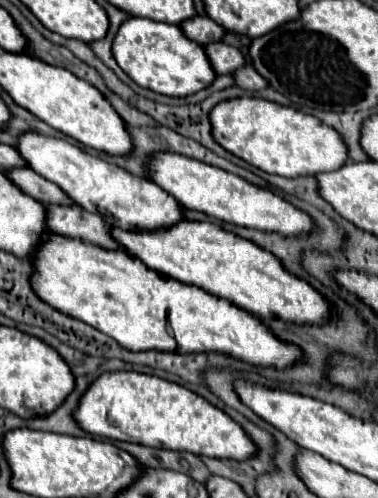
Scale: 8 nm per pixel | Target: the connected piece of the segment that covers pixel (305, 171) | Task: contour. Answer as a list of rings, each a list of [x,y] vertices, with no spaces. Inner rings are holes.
[[[244,96],[224,100],[212,108],[210,124],[214,140],[224,150],[268,174],[284,178],[316,176],[320,172],[338,170],[348,160],[342,138],[338,138],[330,126],[300,110],[262,98]]]

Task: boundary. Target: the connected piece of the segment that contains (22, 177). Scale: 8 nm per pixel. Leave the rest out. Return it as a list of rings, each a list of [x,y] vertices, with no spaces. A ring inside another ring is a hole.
[[[10,168],[4,172],[10,180],[14,180],[14,184],[28,196],[32,196],[38,202],[48,202],[48,204],[72,204],[72,200],[68,200],[64,196],[62,190],[54,188],[52,182],[44,180],[42,176],[38,176],[36,172],[32,172],[30,168]]]

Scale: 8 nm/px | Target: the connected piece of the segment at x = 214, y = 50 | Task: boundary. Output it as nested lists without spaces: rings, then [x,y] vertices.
[[[214,42],[204,46],[204,52],[210,60],[210,66],[214,72],[218,74],[232,74],[236,68],[244,66],[244,56],[240,54],[240,50],[236,50],[234,46],[228,46],[224,42]]]

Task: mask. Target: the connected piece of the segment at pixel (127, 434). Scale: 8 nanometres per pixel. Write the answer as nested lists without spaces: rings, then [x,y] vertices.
[[[104,372],[100,378],[96,378],[84,396],[80,398],[76,410],[74,410],[74,422],[92,436],[104,436],[110,440],[120,442],[138,442],[152,448],[165,448],[174,451],[190,452],[196,456],[208,456],[208,458],[234,458],[240,460],[242,456],[252,456],[256,452],[256,446],[248,438],[248,434],[222,410],[206,402],[202,396],[186,390],[184,386],[178,386],[174,382],[138,374],[138,372]]]

